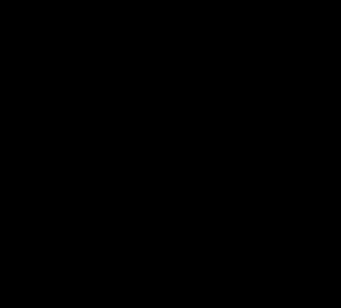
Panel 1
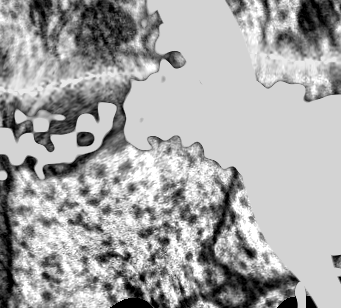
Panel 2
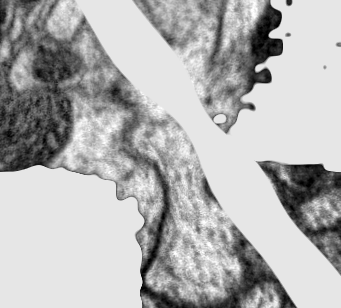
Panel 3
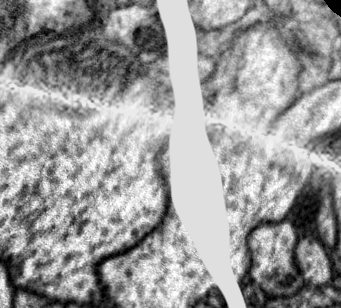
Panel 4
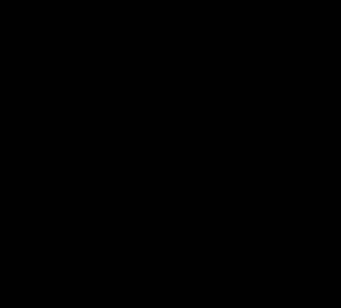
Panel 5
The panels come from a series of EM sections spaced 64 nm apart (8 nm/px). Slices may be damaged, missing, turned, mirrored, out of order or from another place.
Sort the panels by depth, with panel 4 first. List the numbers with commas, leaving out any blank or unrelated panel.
4, 3, 2

